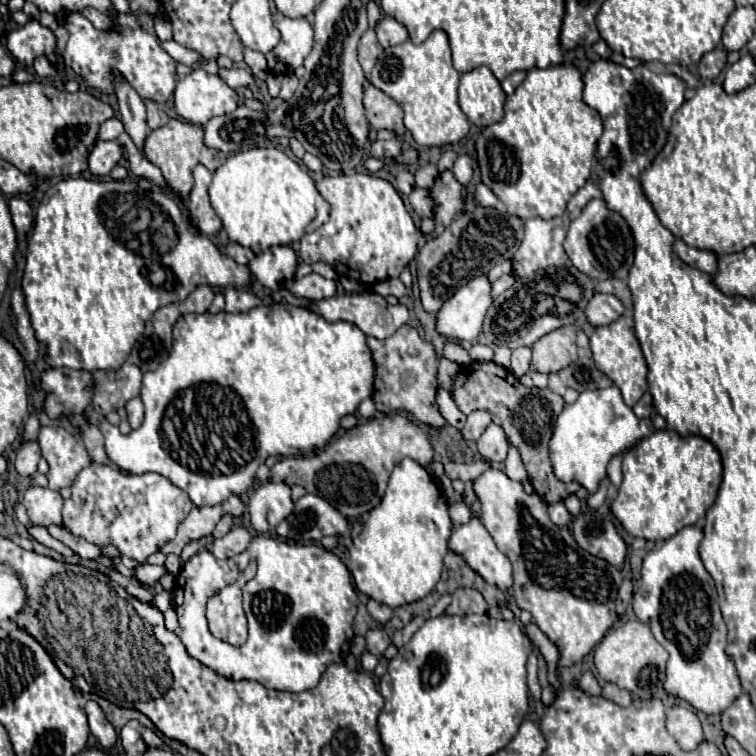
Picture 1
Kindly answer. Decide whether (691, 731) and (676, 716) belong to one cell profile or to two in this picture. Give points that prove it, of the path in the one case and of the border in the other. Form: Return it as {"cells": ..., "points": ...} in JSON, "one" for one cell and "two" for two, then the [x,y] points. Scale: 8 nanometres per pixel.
{"cells":"one","points":[[684,722]]}

